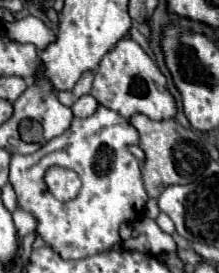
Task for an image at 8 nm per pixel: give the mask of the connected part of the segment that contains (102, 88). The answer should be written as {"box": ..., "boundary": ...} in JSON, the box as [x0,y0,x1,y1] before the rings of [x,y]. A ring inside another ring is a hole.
{"box":[91,37,175,121],"boundary":[[[123,37],[117,41],[117,45],[103,55],[99,63],[99,71],[95,71],[91,95],[105,107],[117,111],[123,117],[133,117],[135,113],[143,113],[149,119],[161,121],[161,119],[173,119],[175,99],[171,97],[167,89],[167,81],[153,63],[153,59],[141,49],[139,43],[135,43],[131,37]]]}

